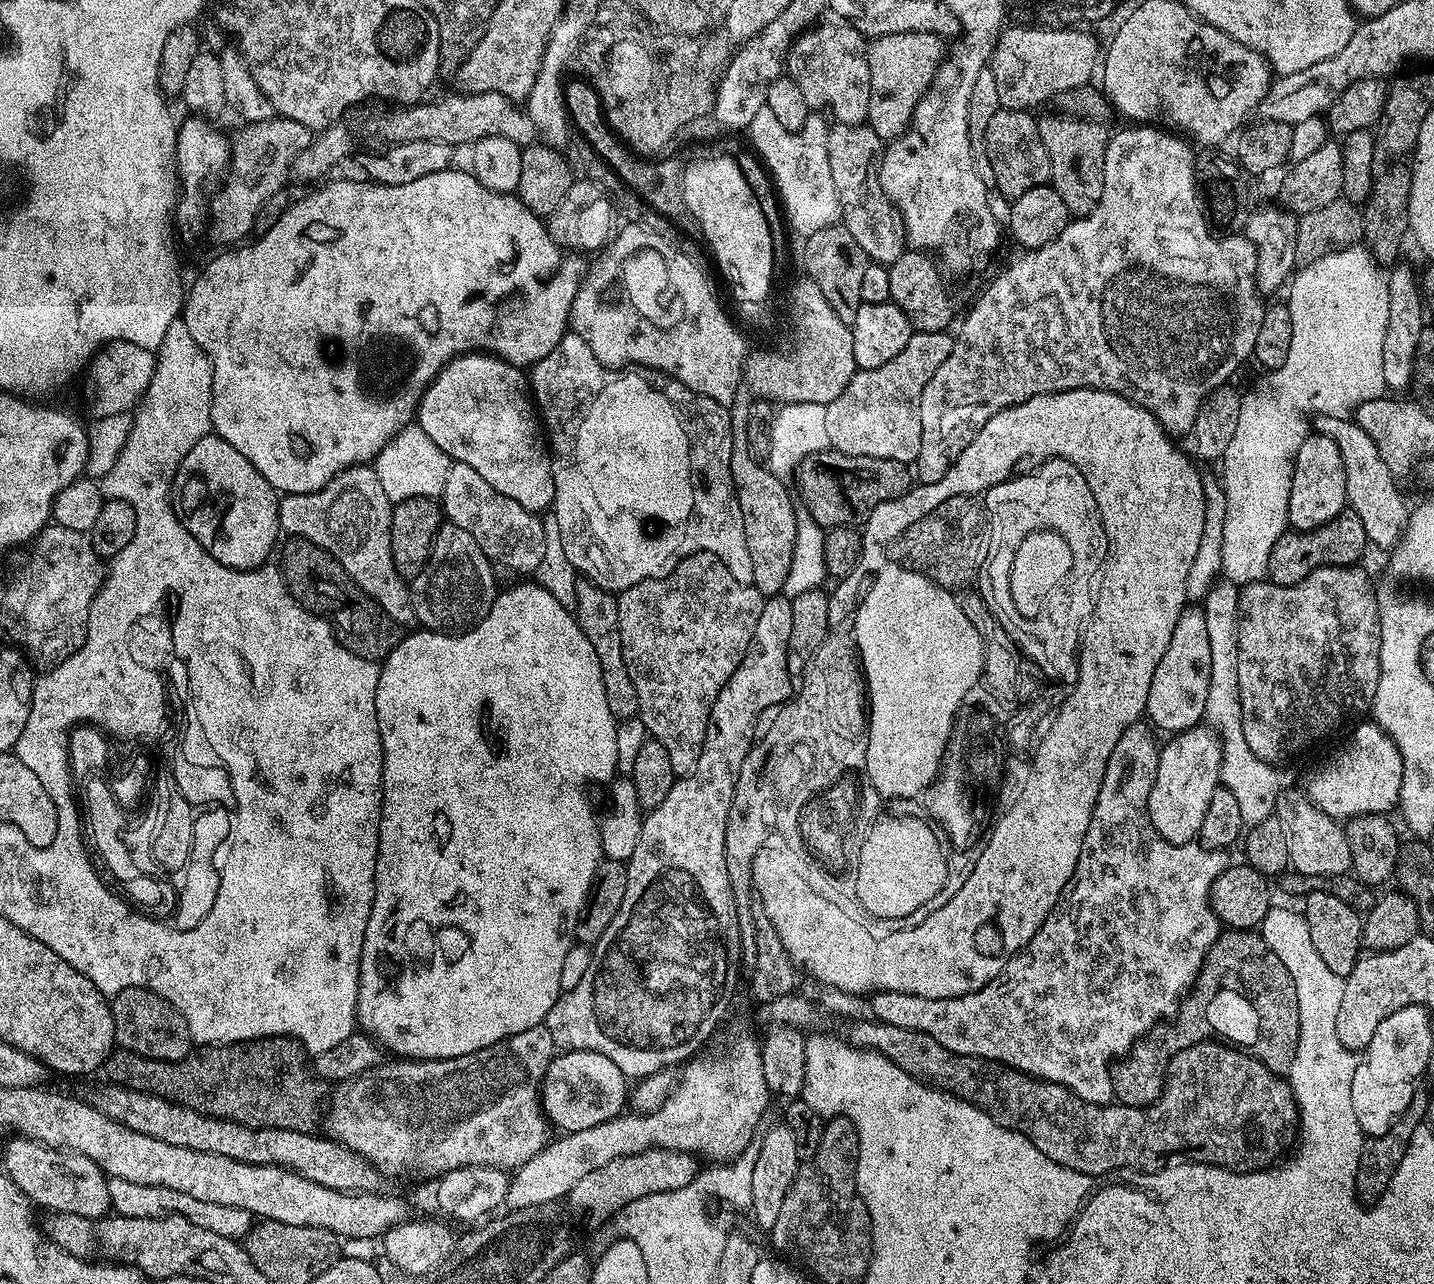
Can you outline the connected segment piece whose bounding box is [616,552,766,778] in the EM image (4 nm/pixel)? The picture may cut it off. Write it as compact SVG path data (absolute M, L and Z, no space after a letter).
M695 552L693 556L687 556L668 576L643 580L619 593L616 609L618 610L618 626L622 638L622 654L628 667L630 682L634 682L634 690L638 690L638 702L640 703L638 716L645 724L647 735L653 740L662 742L662 746L666 746L666 754L670 757L670 766L677 777L687 776L698 766L698 758L708 729L710 710L714 706L722 686L726 686L726 682L730 682L730 674L734 674L734 670L738 670L738 666L746 654L746 646L750 646L750 638L754 638L754 626L762 614L765 599L764 595L752 584L738 582L738 578L734 578L734 574L730 574L727 566L717 556L709 552Z

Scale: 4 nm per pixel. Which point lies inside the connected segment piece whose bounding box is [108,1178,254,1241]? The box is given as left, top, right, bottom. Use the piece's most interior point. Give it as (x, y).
(132, 1199)

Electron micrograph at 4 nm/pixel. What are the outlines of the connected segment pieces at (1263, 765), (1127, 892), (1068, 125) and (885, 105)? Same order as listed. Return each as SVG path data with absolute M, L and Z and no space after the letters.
M1217 580L1202 601L1206 635L1210 637L1210 694L1206 694L1206 720L1220 734L1223 744L1220 783L1234 794L1245 829L1266 822L1274 815L1282 791L1280 776L1246 742L1242 734L1242 702L1238 694L1238 630L1240 629L1240 588L1229 580Z
M1137 722L1129 726L1126 734L1118 738L1118 746L1114 746L1114 754L1106 762L1106 774L1102 778L1102 790L1098 790L1098 802L1094 806L1094 814L1090 818L1090 830L1086 830L1086 838L1082 842L1082 854L1078 858L1078 866L1074 870L1072 879L1062 890L1054 910L1042 922L1042 926L1030 938L1028 945L1021 952L1011 956L1006 966L986 986L982 986L977 992L971 992L965 996L954 998L922 998L914 994L902 994L901 992L873 992L871 1015L882 1024L890 1026L902 1026L906 1030L918 1030L922 1034L930 1034L934 1042L946 1046L946 1050L954 1050L954 1054L966 1054L977 1056L983 1060L994 1060L998 1064L1005 1064L1036 1080L1045 1080L1051 1084L1061 1084L1064 1088L1071 1088L1073 1094L1091 1104L1110 1104L1114 1100L1112 1089L1112 1070L1114 1062L1127 1057L1132 1051L1133 1044L1137 1040L1148 1035L1153 1028L1161 1023L1163 1016L1172 1016L1183 996L1191 993L1200 971L1204 965L1204 959L1208 951L1216 945L1222 925L1220 919L1214 914L1210 894L1214 882L1230 866L1229 853L1218 848L1205 848L1199 842L1190 844L1171 844L1154 830L1154 826L1148 817L1148 799L1150 790L1154 786L1154 778L1158 774L1158 758L1161 745L1156 744L1157 733L1153 725L1148 722Z
M1040 116L1040 137L1046 154L1050 154L1050 181L1054 190L1066 202L1069 217L1088 216L1098 206L1104 185L1104 155L1108 145L1109 129L1104 129L1099 119L1072 116Z
M933 32L886 34L875 37L868 44L870 102L866 124L880 140L891 142L908 131L914 110L931 86L945 55L945 37L936 36Z

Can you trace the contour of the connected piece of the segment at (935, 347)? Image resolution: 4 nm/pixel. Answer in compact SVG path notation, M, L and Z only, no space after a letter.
M948 330L942 332L913 331L910 342L906 342L906 350L902 350L898 358L890 358L886 366L857 370L850 386L846 386L846 390L842 390L842 394L834 398L834 402L824 405L826 438L829 445L835 451L858 458L890 458L906 466L915 465L918 450L922 450L922 414L920 413L922 390L926 390L926 382L934 378L938 366L942 366L942 362L950 358L953 339L953 333Z

